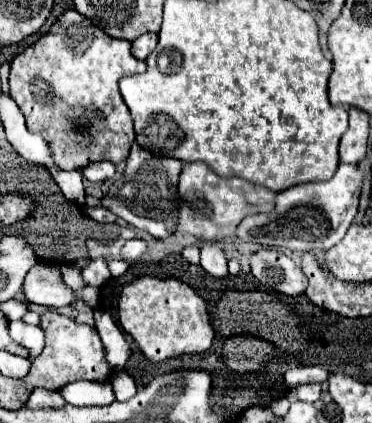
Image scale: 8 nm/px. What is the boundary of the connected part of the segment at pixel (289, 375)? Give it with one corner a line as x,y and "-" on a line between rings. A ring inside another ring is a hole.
302,365
302,367
288,369
284,373
284,381
286,381
288,389
308,385
308,383
322,383
326,379
328,379
328,371
320,365

